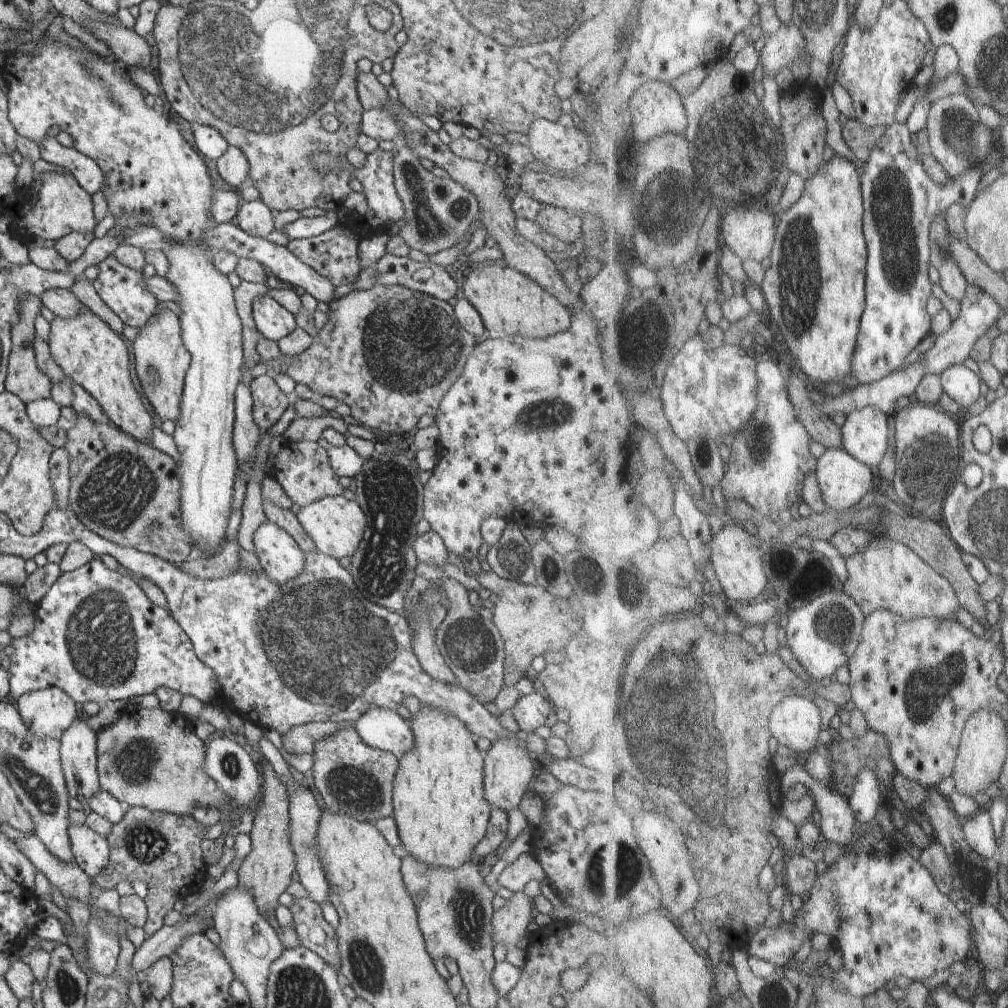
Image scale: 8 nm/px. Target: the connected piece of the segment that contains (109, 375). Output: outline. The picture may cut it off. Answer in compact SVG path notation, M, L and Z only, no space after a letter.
M91 311L74 318L55 318L50 323L50 355L65 377L80 384L102 408L109 422L122 433L146 442L154 430L154 418L146 410L130 376L130 356L124 340Z

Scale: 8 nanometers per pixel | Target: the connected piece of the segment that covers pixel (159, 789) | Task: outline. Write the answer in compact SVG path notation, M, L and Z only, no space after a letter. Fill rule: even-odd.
M154 708L154 710L139 709L136 712L130 712L130 714L122 714L118 718L118 722L114 722L111 726L101 729L96 734L96 758L97 758L97 772L100 782L100 789L108 794L112 794L116 800L124 804L127 807L144 807L148 810L157 812L166 812L176 814L178 816L192 815L196 808L212 808L215 807L223 816L223 808L230 806L230 798L226 796L226 792L216 784L216 782L208 776L204 769L204 758L207 746L205 742L200 740L193 730L190 730L184 722L180 722L180 718L176 718L174 713L168 713L162 710L162 708Z

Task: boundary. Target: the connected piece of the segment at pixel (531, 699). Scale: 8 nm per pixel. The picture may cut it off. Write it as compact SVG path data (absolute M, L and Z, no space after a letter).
M540 689L528 696L522 696L512 711L520 729L532 733L536 728L545 726L548 715L551 714L552 703Z

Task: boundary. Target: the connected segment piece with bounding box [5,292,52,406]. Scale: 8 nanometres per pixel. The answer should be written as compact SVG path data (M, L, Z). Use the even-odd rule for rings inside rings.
M26 292L18 296L18 302L20 302L20 322L16 322L16 326L10 330L11 352L9 353L7 376L5 377L5 391L18 396L26 406L39 399L50 399L52 384L50 378L44 372L40 372L40 368L35 362L33 348L35 340L34 324L36 317L41 312L41 299Z

